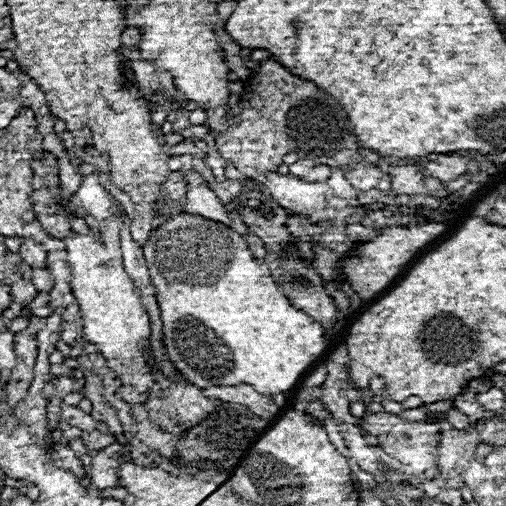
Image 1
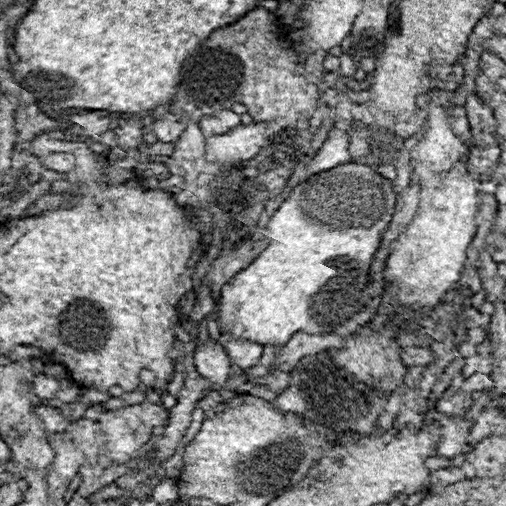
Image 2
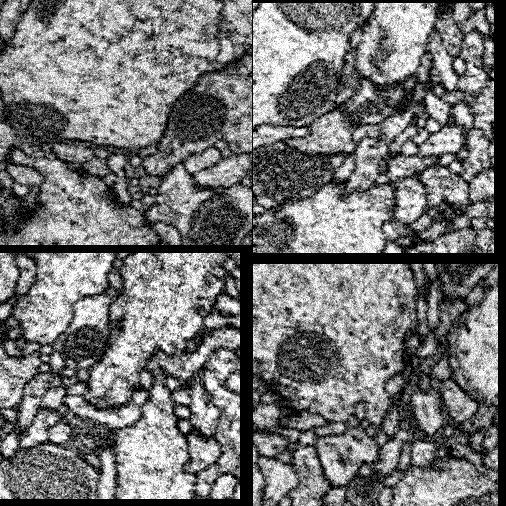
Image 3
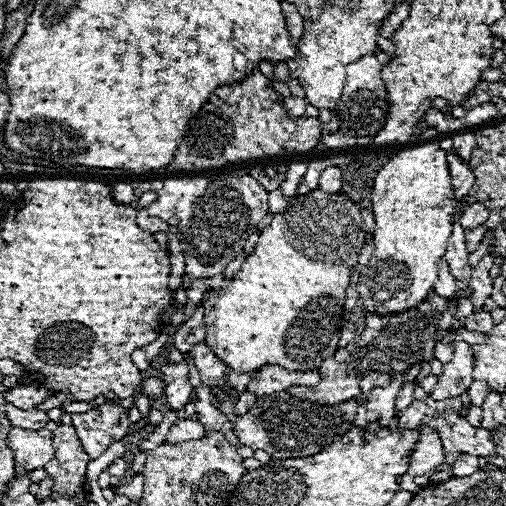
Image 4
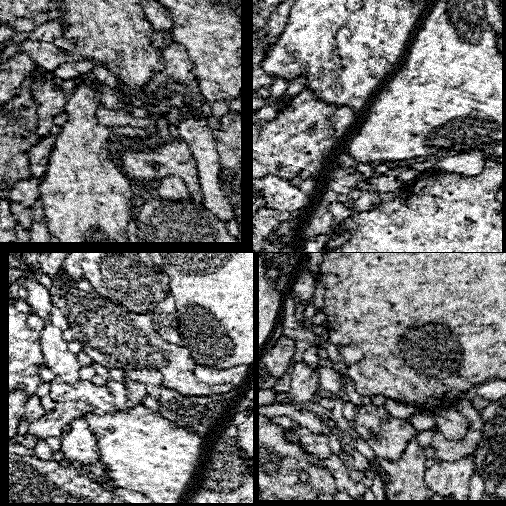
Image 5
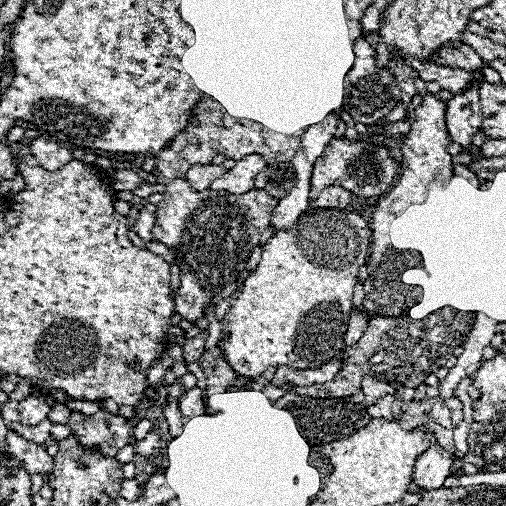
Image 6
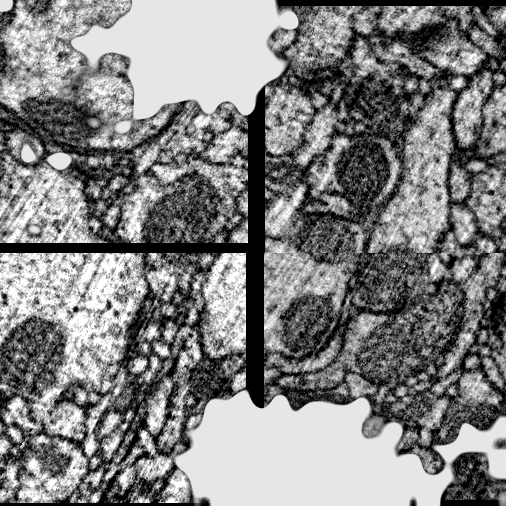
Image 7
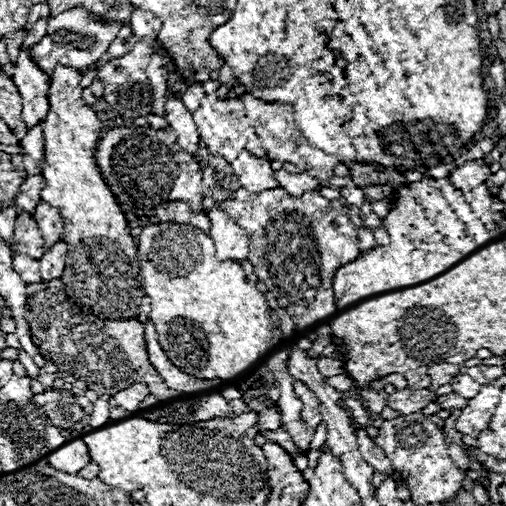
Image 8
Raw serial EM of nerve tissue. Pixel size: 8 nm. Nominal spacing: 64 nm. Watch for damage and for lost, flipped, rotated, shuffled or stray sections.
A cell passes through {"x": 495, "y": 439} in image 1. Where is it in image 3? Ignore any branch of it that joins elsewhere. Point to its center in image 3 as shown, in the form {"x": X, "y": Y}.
{"x": 273, "y": 445}

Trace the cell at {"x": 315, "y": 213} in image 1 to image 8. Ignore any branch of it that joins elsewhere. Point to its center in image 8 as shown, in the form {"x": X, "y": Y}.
{"x": 257, "y": 175}

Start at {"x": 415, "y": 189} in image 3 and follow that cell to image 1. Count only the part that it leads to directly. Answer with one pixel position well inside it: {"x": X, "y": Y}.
{"x": 103, "y": 475}

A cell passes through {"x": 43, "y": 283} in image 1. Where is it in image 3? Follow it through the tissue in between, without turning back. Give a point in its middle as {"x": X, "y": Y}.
{"x": 462, "y": 8}

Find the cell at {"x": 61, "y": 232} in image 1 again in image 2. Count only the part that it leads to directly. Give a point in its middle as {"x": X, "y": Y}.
{"x": 481, "y": 159}

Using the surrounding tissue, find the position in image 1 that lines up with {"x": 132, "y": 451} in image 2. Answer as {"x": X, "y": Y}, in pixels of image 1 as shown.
{"x": 402, "y": 462}

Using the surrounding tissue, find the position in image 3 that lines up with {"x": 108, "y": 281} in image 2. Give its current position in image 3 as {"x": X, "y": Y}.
{"x": 331, "y": 314}

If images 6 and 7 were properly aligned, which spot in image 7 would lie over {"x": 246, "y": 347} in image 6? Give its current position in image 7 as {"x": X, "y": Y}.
{"x": 214, "y": 330}

